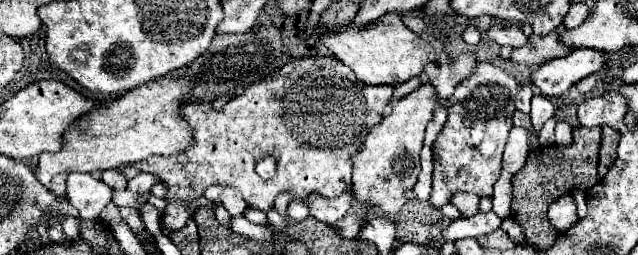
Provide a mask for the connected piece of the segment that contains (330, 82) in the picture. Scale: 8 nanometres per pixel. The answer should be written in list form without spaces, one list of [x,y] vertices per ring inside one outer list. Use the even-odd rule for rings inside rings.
[[[308,56],[284,64],[268,74],[262,82],[248,86],[242,96],[232,98],[222,110],[214,110],[212,104],[184,106],[184,118],[194,128],[192,146],[184,154],[172,158],[152,156],[136,164],[140,172],[154,174],[166,186],[166,208],[160,220],[162,232],[184,228],[188,224],[188,204],[200,198],[212,184],[236,184],[246,204],[264,212],[274,206],[274,198],[280,192],[290,192],[294,198],[306,198],[312,192],[318,192],[326,198],[340,196],[350,186],[352,156],[360,152],[364,136],[370,132],[370,128],[384,118],[384,108],[390,102],[392,90],[394,88],[390,84],[362,84],[348,66],[336,62],[332,56]],[[264,156],[278,158],[278,172],[268,182],[264,182],[254,170],[256,162]]]

